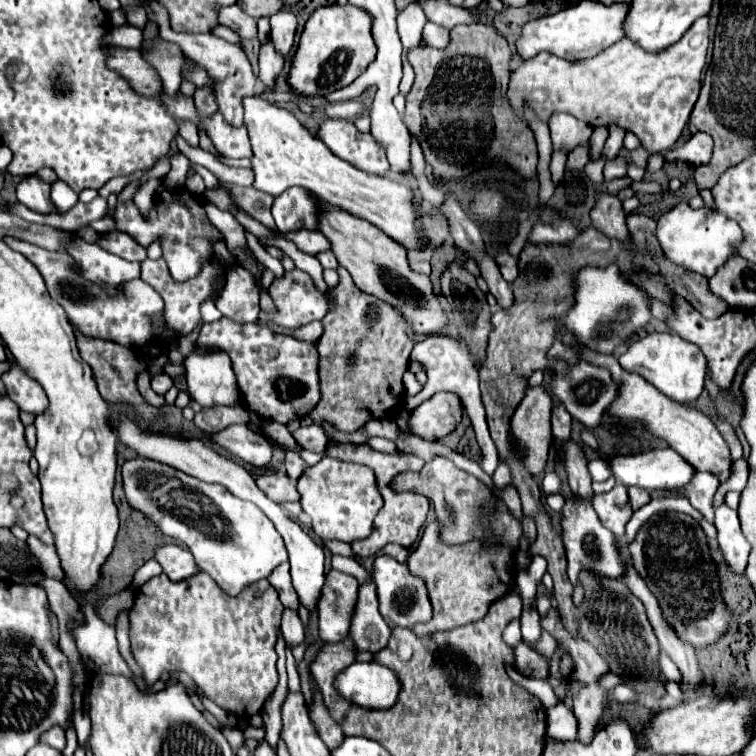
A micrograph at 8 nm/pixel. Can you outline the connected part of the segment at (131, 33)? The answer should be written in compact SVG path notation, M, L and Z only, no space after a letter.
M130 24L112 28L104 34L104 42L124 46L124 48L138 48L140 40L142 40L142 30L136 26L130 26Z

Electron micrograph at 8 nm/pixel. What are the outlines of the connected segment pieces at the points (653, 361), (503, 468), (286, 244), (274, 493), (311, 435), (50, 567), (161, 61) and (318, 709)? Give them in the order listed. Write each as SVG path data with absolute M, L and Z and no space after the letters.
M648 334L640 340L636 340L618 361L628 372L636 372L642 378L646 378L650 384L654 384L662 394L676 402L684 400L698 400L698 396L704 390L704 376L706 376L706 360L702 350L682 340L676 334Z
M498 464L496 472L494 472L494 484L496 484L498 488L512 484L512 480L510 480L510 470L508 470L506 464Z
M258 236L258 242L260 242L264 248L276 246L276 248L280 248L280 250L284 250L284 252L294 260L294 264L296 264L300 270L304 270L304 272L310 274L310 278L314 280L316 288L328 298L330 288L328 288L326 282L324 282L323 267L314 256L308 256L308 254L300 252L300 250L296 248L296 244L292 244L290 240L284 240L284 238L276 238L276 236Z
M278 470L278 472L272 472L272 474L264 474L264 476L258 476L256 478L256 484L258 488L270 498L270 500L276 500L278 504L284 504L284 502L298 502L300 500L300 494L296 490L296 484L288 478L286 472Z
M318 424L300 426L298 430L294 430L294 438L302 448L312 450L312 452L324 452L328 446L328 438L326 438L322 426L318 426Z
M28 536L28 548L30 552L38 558L38 568L40 568L40 574L44 576L54 576L54 574L60 574L62 568L60 568L60 560L56 556L56 550L54 546L46 546L42 544L36 536Z
M156 38L152 50L144 54L144 60L152 64L160 74L163 91L167 95L174 96L180 90L181 72L185 62L180 48L164 42L162 38Z
M320 692L314 696L314 704L312 704L312 708L310 708L310 720L312 720L312 724L314 724L316 732L318 732L318 736L324 740L324 744L326 744L330 750L336 748L336 746L344 740L344 732L342 732L342 728L330 718L330 714L328 714L324 702L322 702Z

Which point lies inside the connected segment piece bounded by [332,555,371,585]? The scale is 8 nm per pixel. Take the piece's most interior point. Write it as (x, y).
(344, 564)

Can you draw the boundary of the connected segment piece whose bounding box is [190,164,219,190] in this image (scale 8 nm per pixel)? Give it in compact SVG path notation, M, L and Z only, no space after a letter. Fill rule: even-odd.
M192 164L190 166L190 170L194 170L196 174L200 174L202 178L204 178L204 184L207 189L216 189L219 187L219 182L216 182L216 176L210 172L210 170L206 170L204 166L198 166L198 164Z

